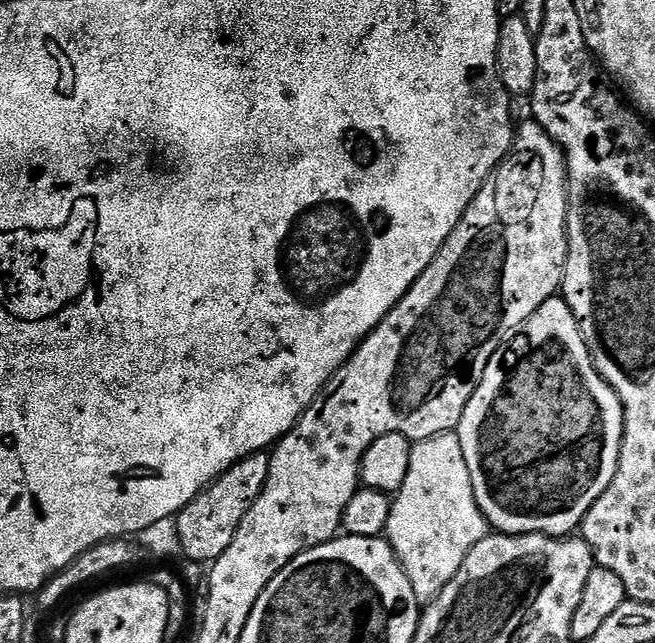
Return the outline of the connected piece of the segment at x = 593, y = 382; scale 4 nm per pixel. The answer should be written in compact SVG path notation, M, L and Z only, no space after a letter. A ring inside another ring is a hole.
M563 298L547 300L520 327L520 331L496 351L494 358L490 358L490 366L486 366L486 374L482 374L482 382L478 382L478 390L474 390L474 398L470 398L462 414L458 435L462 442L462 454L466 454L466 466L470 466L470 482L474 482L474 498L489 525L497 533L506 536L525 536L537 532L543 536L568 538L575 533L572 532L575 528L577 531L583 525L590 506L594 506L594 502L598 502L598 498L606 494L606 486L614 482L624 437L624 407L615 390L596 374L592 355L586 346L584 335L580 332L580 324Z

